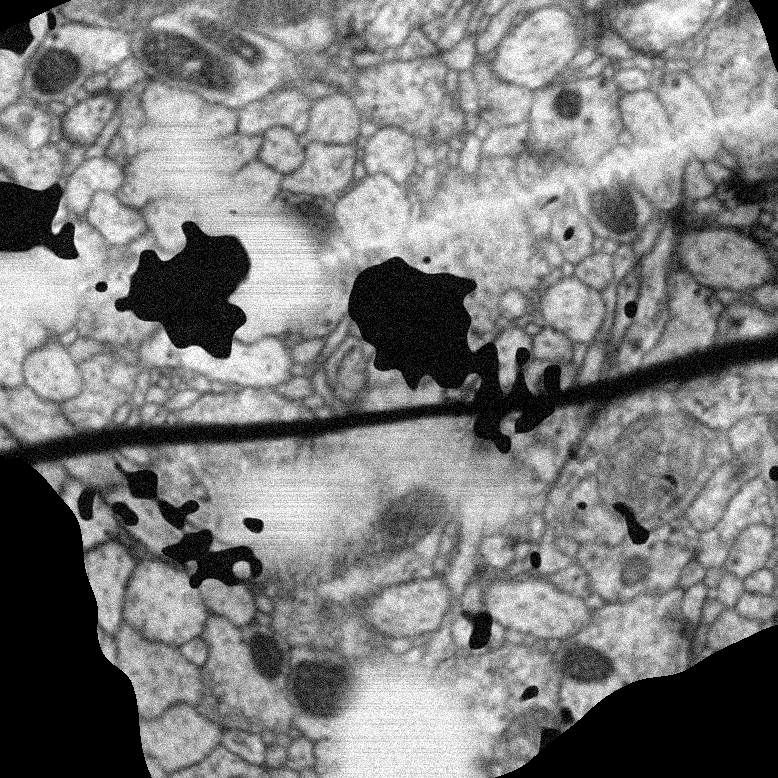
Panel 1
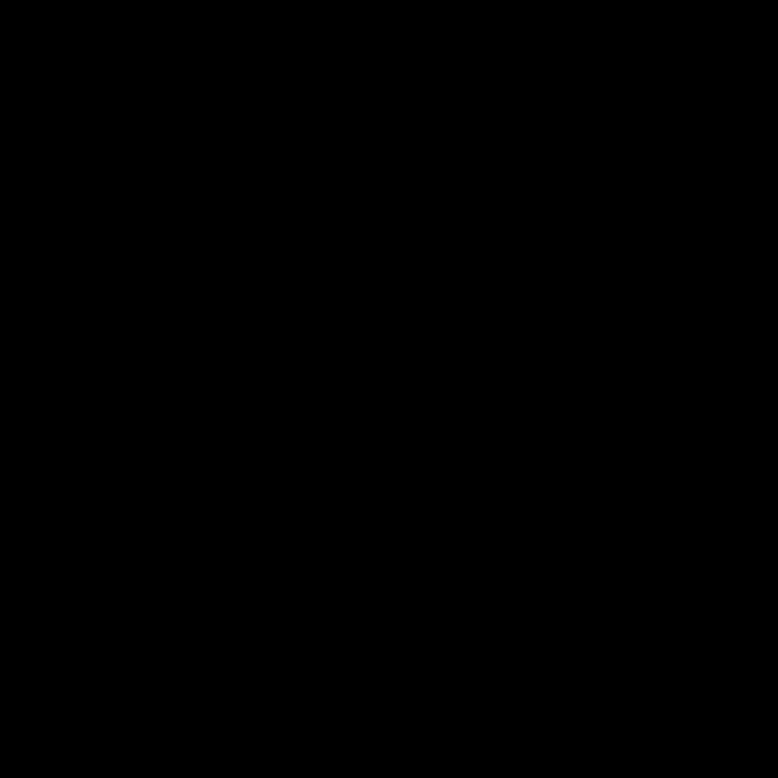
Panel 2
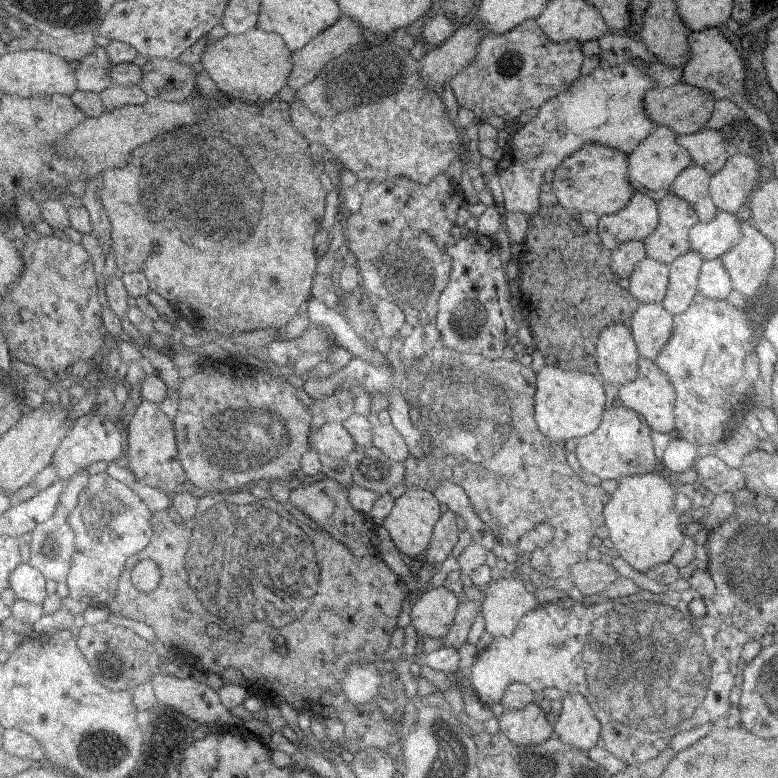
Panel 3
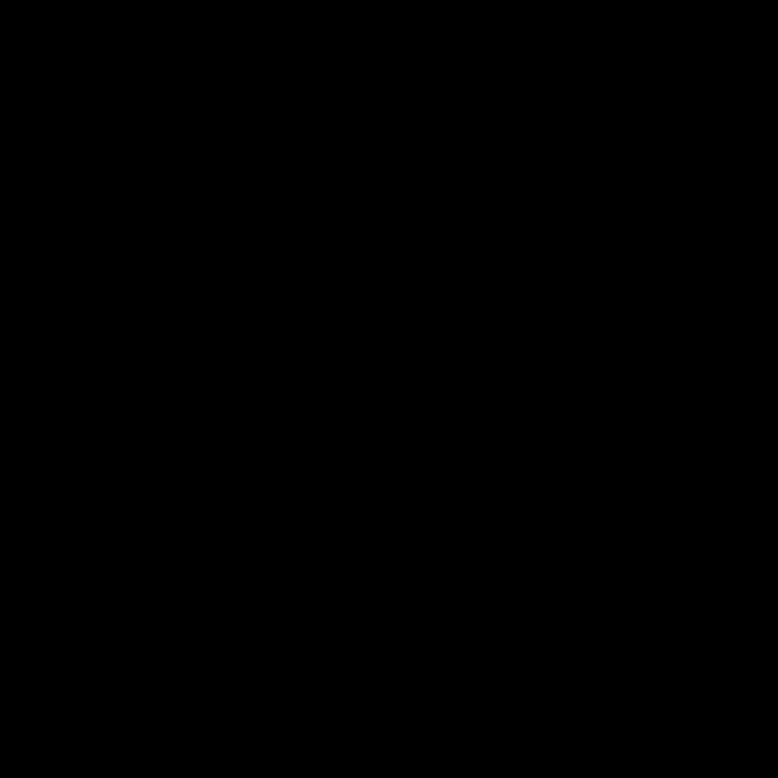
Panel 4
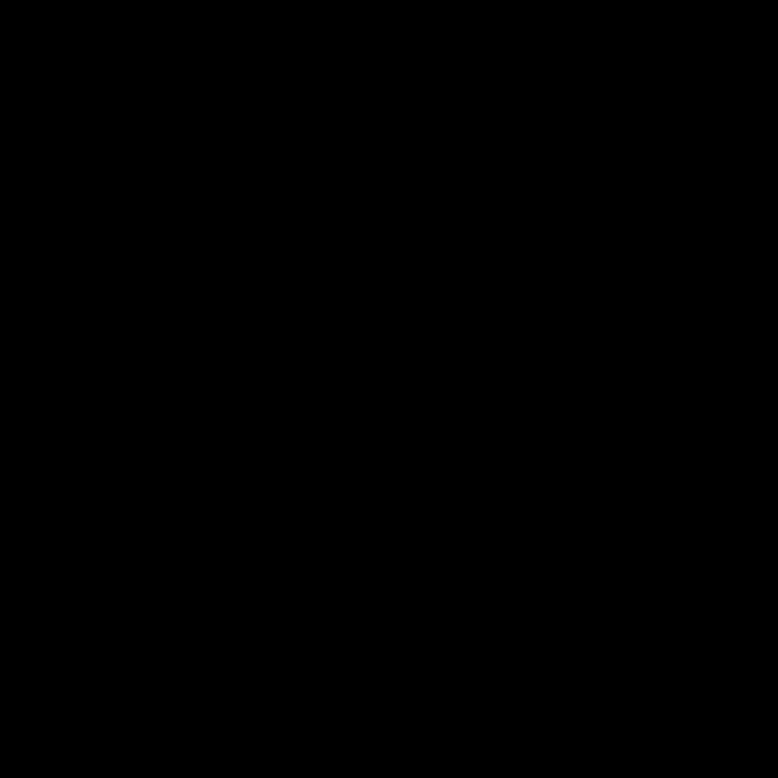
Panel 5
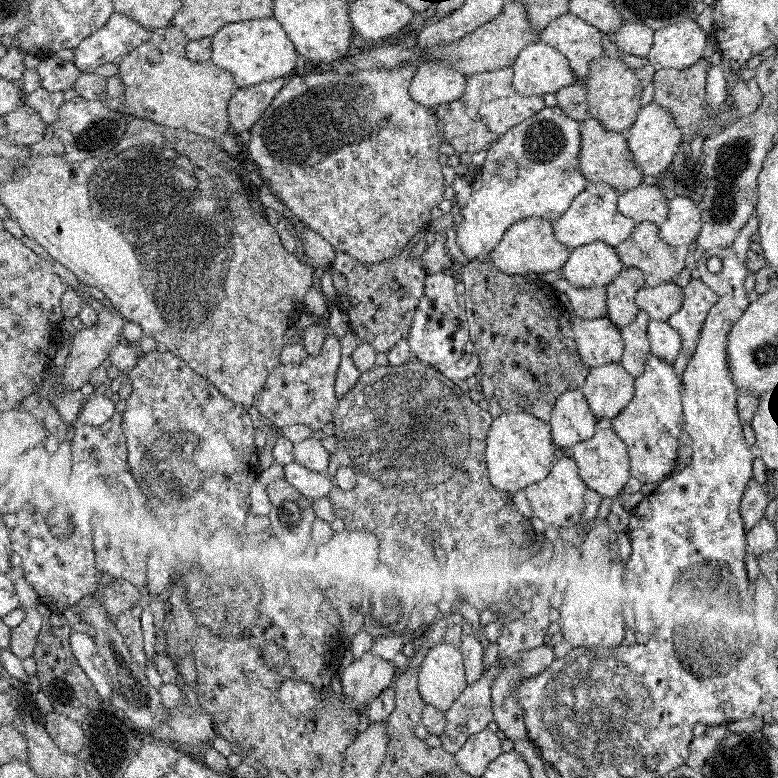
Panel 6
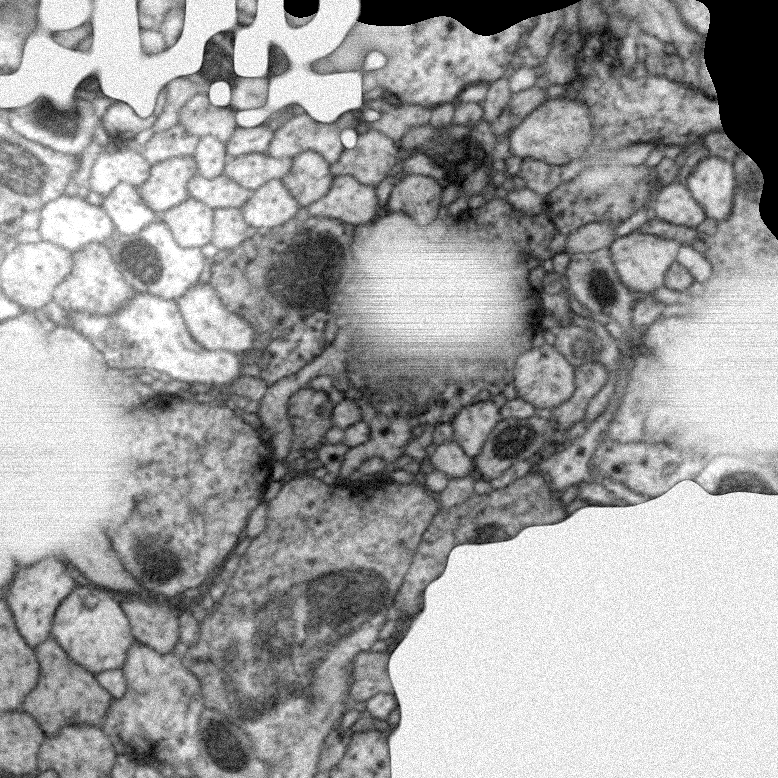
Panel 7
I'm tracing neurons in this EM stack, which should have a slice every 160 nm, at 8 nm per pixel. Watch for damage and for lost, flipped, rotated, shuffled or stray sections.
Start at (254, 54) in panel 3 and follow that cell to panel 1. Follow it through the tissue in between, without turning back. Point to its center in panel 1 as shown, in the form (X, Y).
(244, 686)

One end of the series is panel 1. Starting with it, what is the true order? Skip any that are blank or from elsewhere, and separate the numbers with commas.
1, 7, 6, 3

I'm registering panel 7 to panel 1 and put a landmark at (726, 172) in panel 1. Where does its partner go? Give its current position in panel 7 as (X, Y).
(721, 273)

